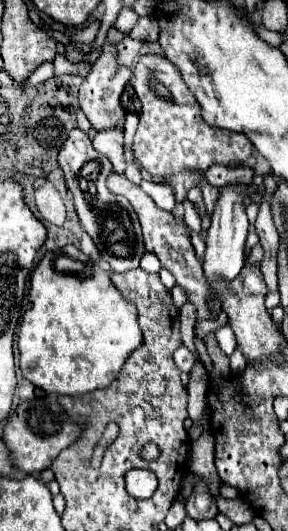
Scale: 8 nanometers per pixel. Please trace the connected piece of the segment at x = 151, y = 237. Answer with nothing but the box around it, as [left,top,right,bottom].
[107,173,211,319]

